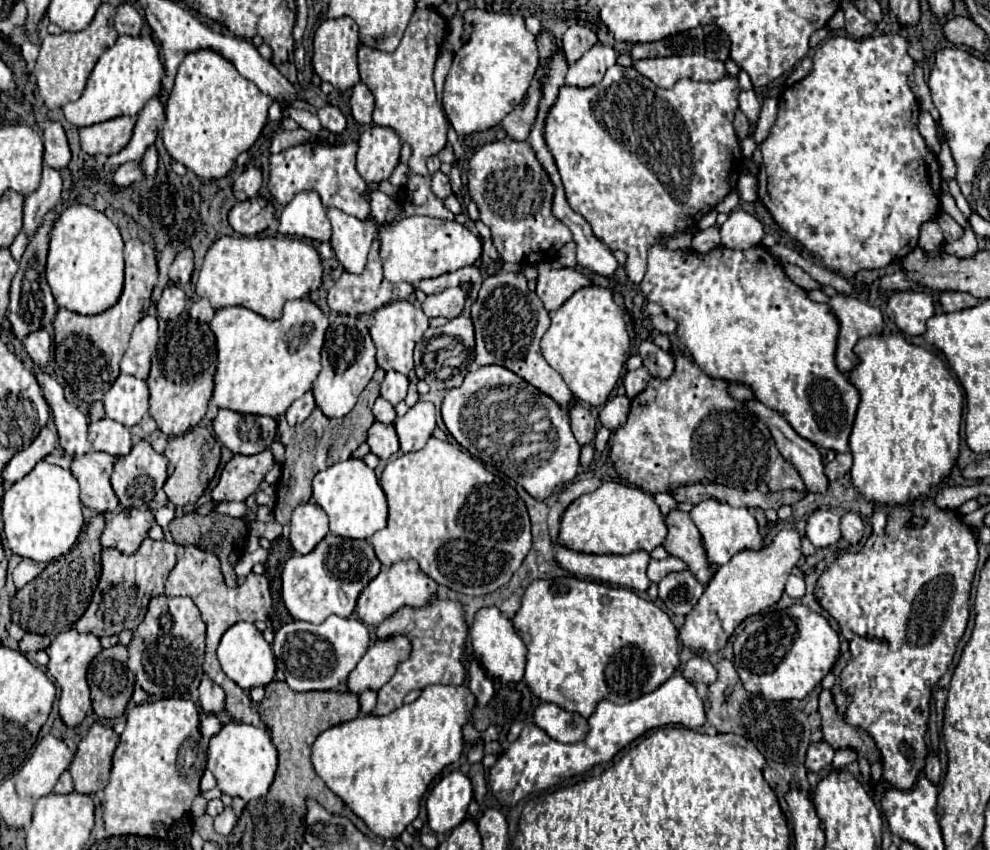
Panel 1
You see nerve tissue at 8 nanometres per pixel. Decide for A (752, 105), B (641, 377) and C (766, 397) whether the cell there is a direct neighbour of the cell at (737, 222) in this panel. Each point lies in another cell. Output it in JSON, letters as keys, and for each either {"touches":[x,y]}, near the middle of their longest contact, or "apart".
{"A":"apart","B":"apart","C":{"touches":[740,249]}}

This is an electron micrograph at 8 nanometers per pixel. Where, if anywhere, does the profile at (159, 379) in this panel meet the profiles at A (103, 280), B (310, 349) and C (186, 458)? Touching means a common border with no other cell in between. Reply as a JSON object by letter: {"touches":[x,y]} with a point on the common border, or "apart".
{"A":"apart","B":{"touches":[217,360]},"C":{"touches":[184,432]}}

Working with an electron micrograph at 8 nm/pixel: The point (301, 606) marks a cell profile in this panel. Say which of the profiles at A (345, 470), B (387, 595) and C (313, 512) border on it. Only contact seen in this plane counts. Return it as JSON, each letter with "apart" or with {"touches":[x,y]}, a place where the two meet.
{"A":{"touches":[347,537]},"B":{"touches":[365,588]},"C":{"touches":[313,547]}}

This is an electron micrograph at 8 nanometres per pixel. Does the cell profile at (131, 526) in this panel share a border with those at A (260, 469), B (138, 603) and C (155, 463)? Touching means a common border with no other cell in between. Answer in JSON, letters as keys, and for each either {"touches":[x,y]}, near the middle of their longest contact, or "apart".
{"A":"apart","B":{"touches":[125,553]},"C":{"touches":[135,506]}}

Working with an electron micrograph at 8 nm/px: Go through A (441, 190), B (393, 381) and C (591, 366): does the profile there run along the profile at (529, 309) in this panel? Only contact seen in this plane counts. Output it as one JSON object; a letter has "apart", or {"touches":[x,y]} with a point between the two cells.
{"A":"apart","B":"apart","C":{"touches":[548,362]}}

